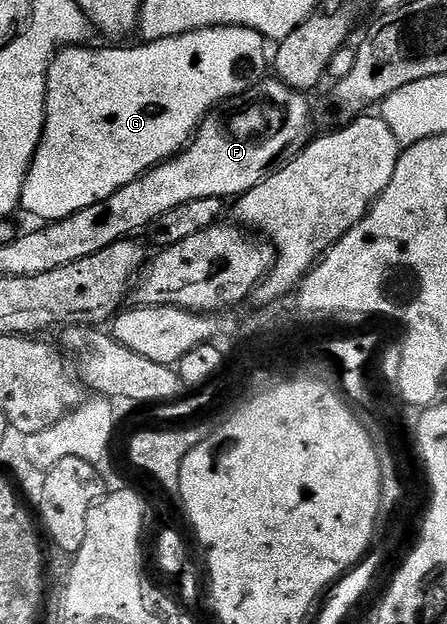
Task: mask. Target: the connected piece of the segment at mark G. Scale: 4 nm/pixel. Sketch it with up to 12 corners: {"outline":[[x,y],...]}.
{"outline":[[237,25],[65,47],[20,209],[64,221],[270,69]]}

